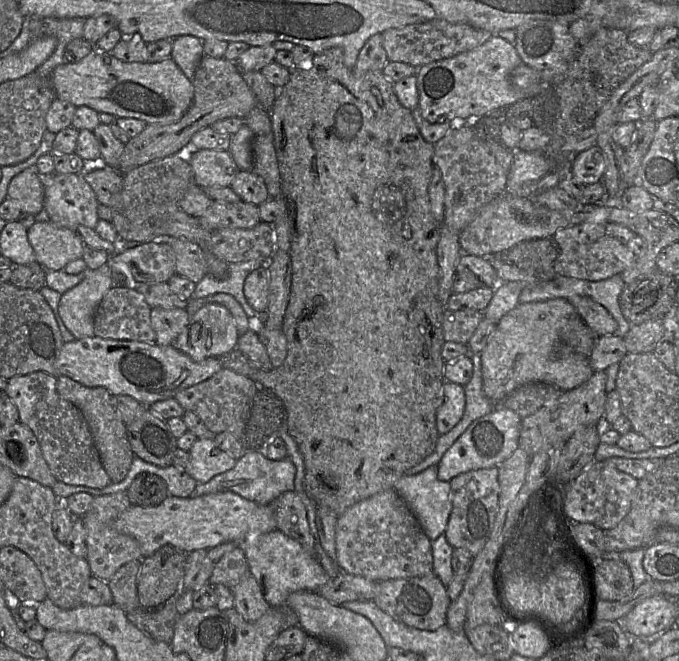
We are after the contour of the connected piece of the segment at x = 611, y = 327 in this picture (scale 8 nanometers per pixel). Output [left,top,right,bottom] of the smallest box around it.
[568,296,617,335]

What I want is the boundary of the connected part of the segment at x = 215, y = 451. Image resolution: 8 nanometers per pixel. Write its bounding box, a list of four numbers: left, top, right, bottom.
[185,438,236,483]

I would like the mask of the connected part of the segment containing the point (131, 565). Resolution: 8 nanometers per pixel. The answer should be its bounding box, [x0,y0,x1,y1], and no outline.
[107,560,142,612]

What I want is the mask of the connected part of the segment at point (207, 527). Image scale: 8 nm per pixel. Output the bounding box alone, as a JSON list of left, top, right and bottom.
[115,491,276,558]

